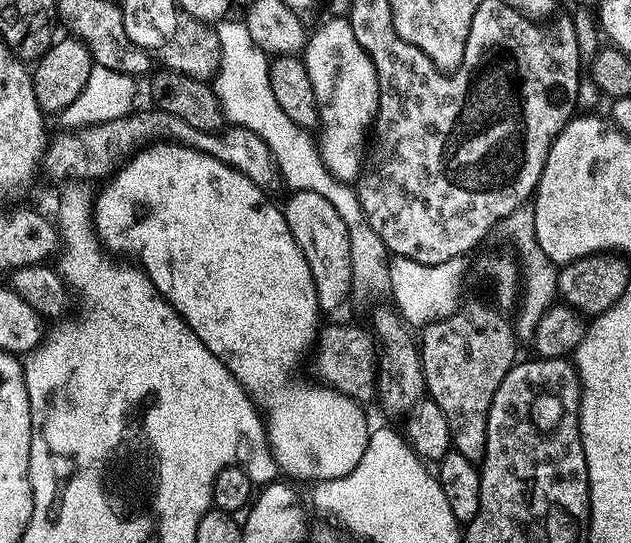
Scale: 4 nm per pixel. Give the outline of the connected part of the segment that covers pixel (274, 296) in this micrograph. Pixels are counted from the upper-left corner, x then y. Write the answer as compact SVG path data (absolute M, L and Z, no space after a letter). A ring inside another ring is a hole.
M178 143L151 144L146 144L147 147L142 153L140 151L134 152L126 160L130 161L117 174L114 172L100 186L102 189L101 194L97 197L97 205L95 201L95 229L100 240L104 244L106 241L113 249L122 249L125 253L138 253L141 256L142 263L140 262L140 264L143 266L145 276L152 281L156 289L163 290L169 304L188 323L191 331L195 331L195 335L205 344L207 351L211 351L211 355L218 357L229 368L231 375L241 384L241 388L263 410L264 416L267 418L267 436L273 446L278 464L284 470L286 468L289 472L301 477L313 477L314 482L346 477L351 471L355 471L355 467L359 467L359 459L363 459L363 451L367 451L367 443L371 436L371 424L369 425L368 419L365 418L364 411L357 406L360 404L354 398L338 393L333 389L321 389L319 390L321 392L315 389L285 389L285 384L288 383L289 376L292 375L293 368L297 365L297 360L304 355L308 345L310 348L314 344L319 332L319 324L317 325L319 310L315 283L311 279L311 267L307 267L307 259L301 248L295 243L295 239L287 227L284 212L278 206L276 209L269 202L269 197L265 194L267 192L263 191L262 186L256 185L247 175L233 169L227 163L213 158L210 154L201 153L197 149ZM133 209L141 209L141 214L138 215L134 225Z

